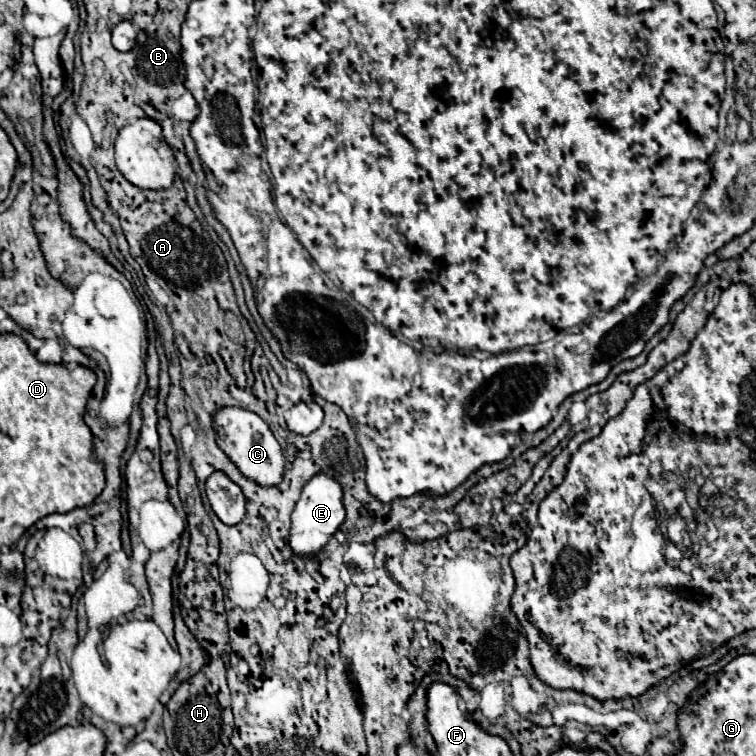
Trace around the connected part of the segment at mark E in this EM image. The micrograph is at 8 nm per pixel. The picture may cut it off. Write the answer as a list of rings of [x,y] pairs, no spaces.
[[[319,472],[305,484],[299,502],[295,504],[295,510],[291,514],[289,544],[297,554],[309,556],[327,544],[327,540],[335,534],[335,530],[343,524],[343,520],[345,520],[343,486],[335,478],[331,478],[331,474]]]

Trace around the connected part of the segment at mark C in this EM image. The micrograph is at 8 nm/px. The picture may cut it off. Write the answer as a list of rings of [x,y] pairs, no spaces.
[[[221,408],[215,414],[217,444],[239,468],[239,472],[259,486],[277,486],[285,474],[285,456],[269,426],[253,412],[243,408]]]

